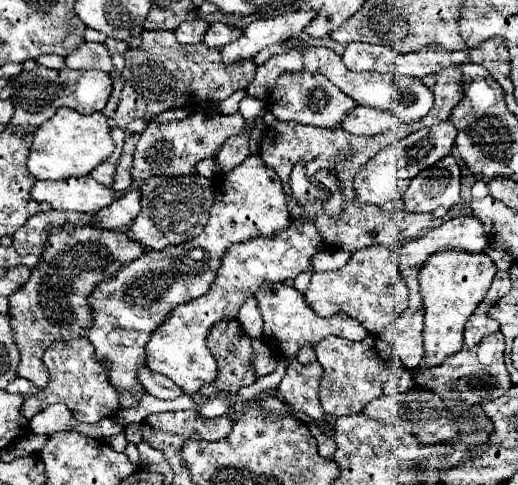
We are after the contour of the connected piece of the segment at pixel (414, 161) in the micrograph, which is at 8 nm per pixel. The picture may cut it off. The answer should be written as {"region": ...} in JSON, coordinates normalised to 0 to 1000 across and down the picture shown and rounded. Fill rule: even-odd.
{"region":[[[859,249],[824,266],[809,266],[782,282],[778,291],[766,291],[739,311],[732,311],[693,357],[685,361],[685,390],[689,390],[689,410],[697,419],[724,419],[724,423],[743,423],[755,410],[774,410],[778,398],[786,394],[790,377],[774,377],[774,369],[797,369],[805,365],[817,348],[840,340],[847,328],[867,320],[875,295],[878,295],[882,266]]]}

